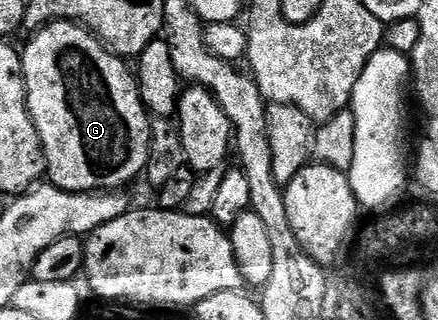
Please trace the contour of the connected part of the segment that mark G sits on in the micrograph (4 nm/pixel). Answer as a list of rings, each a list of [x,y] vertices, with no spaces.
[[[56,20],[47,24],[30,37],[27,49],[22,49],[23,77],[27,83],[27,108],[31,112],[33,122],[37,126],[39,140],[43,143],[43,158],[45,161],[45,176],[56,188],[64,188],[70,192],[110,192],[122,189],[135,175],[144,171],[145,155],[149,152],[151,120],[147,108],[139,96],[139,86],[136,77],[126,68],[124,61],[114,55],[110,48],[93,32],[87,31],[82,24],[72,24],[70,20]]]

